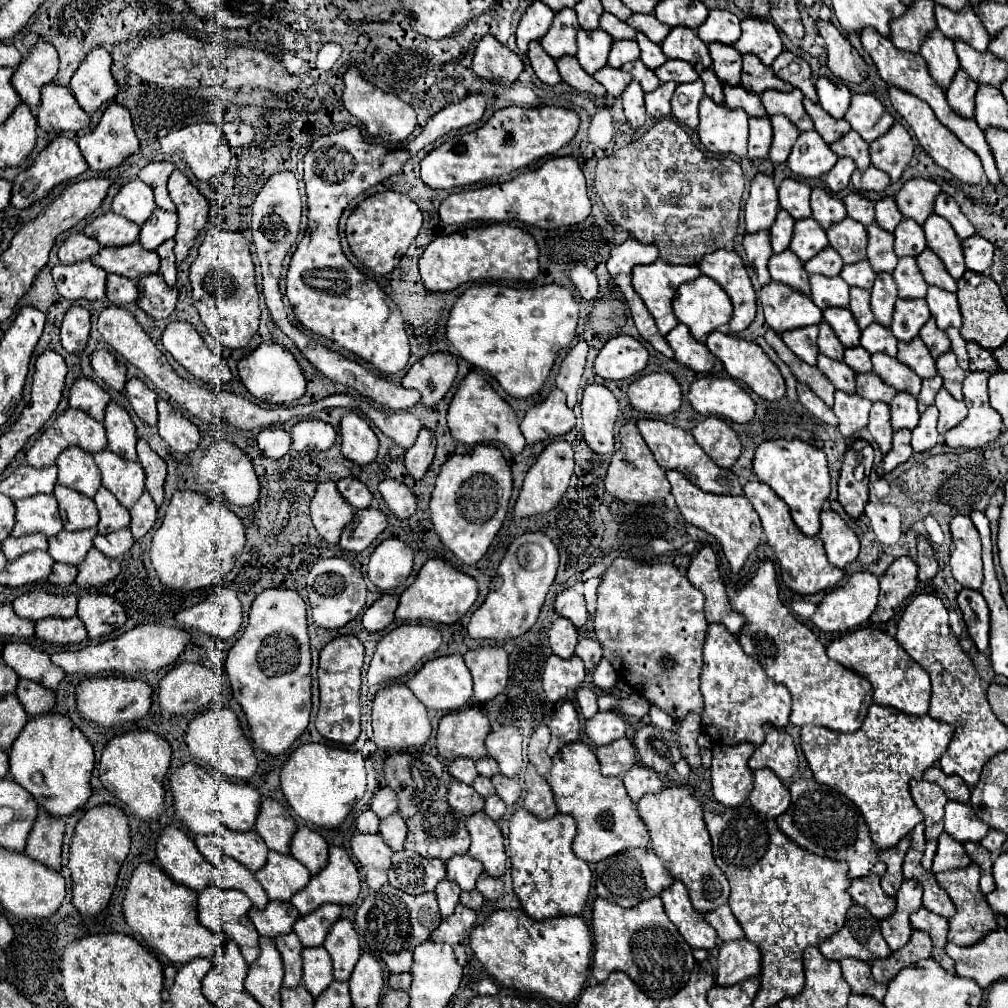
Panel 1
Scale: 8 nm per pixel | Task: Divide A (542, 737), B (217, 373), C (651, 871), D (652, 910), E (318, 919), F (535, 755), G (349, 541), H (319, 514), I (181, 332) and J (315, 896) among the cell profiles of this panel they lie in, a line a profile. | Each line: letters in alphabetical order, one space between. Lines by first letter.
A F
B I
C
D
E
G
H
J

